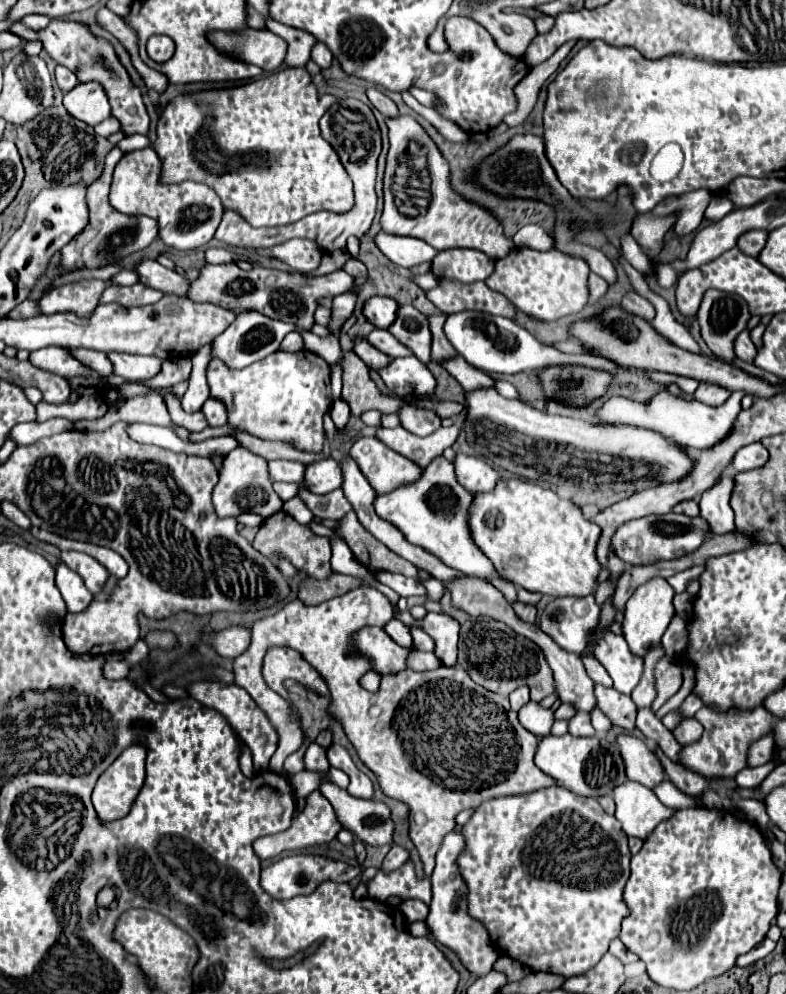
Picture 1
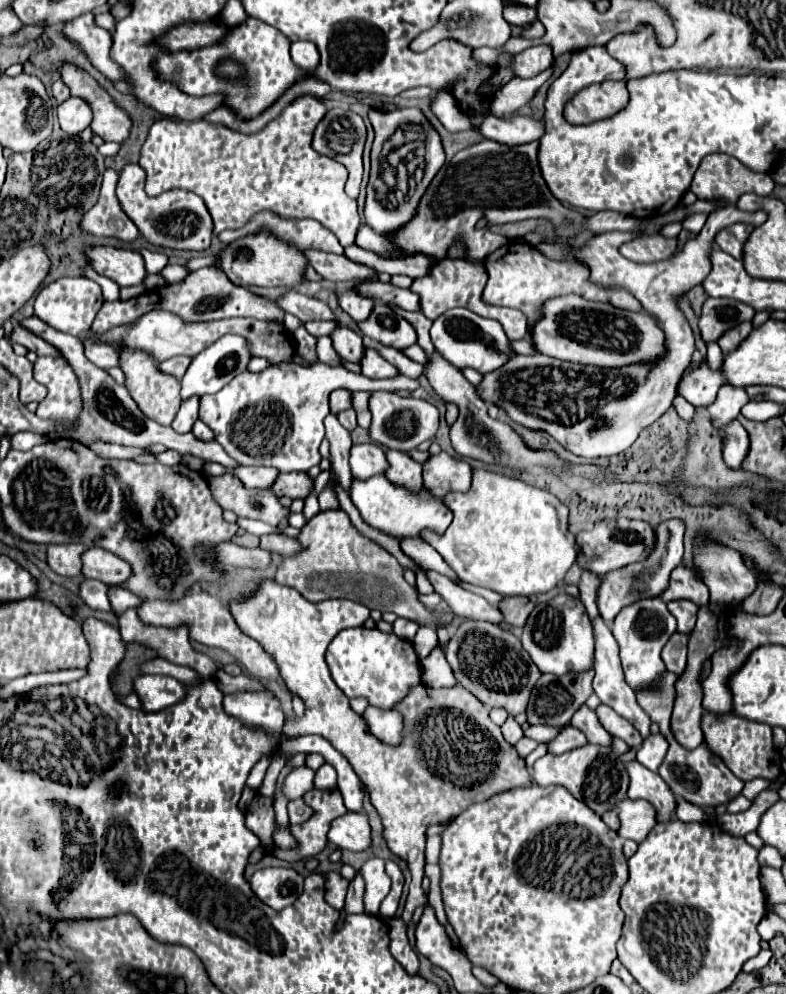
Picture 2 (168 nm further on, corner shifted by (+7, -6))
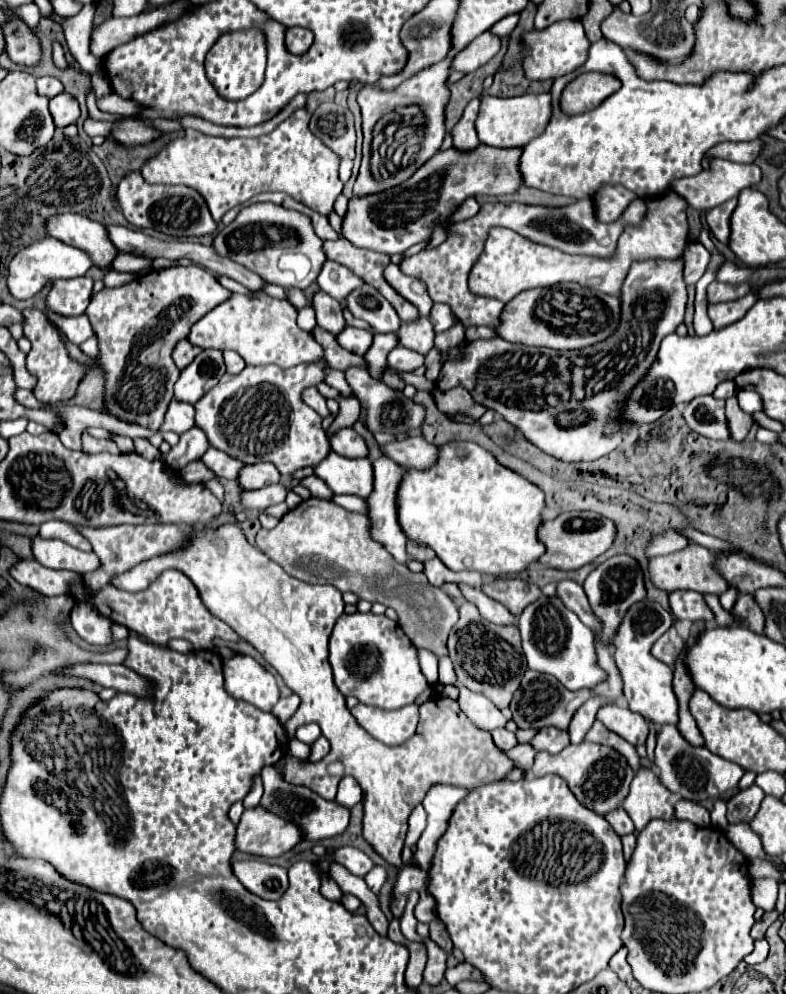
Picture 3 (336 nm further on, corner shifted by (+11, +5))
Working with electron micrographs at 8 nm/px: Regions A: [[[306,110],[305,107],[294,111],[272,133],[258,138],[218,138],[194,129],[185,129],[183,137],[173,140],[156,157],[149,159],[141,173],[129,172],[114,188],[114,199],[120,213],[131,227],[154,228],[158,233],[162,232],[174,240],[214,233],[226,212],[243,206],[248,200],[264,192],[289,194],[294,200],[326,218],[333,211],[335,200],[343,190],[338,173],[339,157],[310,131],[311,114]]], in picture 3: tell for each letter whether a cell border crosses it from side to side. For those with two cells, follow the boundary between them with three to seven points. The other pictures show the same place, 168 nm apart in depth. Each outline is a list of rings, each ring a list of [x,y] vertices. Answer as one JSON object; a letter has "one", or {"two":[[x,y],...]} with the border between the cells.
{"A":{"two":[[141,173],[148,183],[182,184],[195,189],[217,224]]}}

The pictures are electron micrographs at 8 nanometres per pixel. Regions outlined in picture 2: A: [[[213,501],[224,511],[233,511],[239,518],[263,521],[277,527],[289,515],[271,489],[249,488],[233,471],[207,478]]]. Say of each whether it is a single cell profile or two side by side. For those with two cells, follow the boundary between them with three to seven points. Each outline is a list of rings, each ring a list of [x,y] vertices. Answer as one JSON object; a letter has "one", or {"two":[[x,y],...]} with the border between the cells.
{"A":"one"}

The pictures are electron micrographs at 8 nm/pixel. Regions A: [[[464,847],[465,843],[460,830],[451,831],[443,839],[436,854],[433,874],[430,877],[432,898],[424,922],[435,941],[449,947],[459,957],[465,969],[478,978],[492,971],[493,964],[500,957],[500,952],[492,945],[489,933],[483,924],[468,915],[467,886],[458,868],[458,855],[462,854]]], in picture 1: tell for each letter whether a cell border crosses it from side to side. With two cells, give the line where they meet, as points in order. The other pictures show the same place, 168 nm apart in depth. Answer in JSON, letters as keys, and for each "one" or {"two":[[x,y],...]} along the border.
{"A":"one"}

